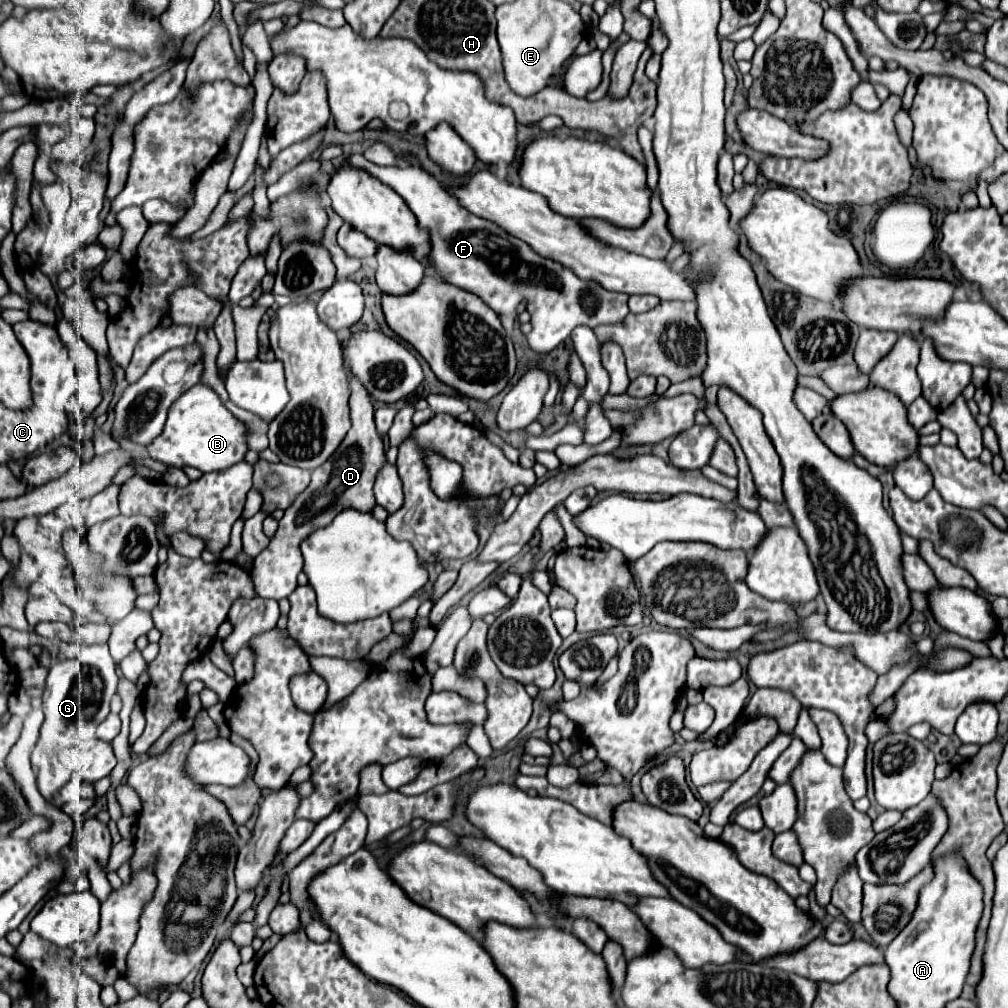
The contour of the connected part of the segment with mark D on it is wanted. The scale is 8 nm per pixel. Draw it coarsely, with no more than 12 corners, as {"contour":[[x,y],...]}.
{"contour":[[349,372],[351,430],[253,560],[255,590],[281,600],[299,544],[341,510],[373,512],[387,462],[373,402]]}

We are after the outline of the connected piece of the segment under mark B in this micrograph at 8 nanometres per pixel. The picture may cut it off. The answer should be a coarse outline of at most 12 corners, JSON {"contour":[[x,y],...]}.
{"contour":[[205,384],[183,392],[147,448],[173,468],[219,472],[247,426]]}

